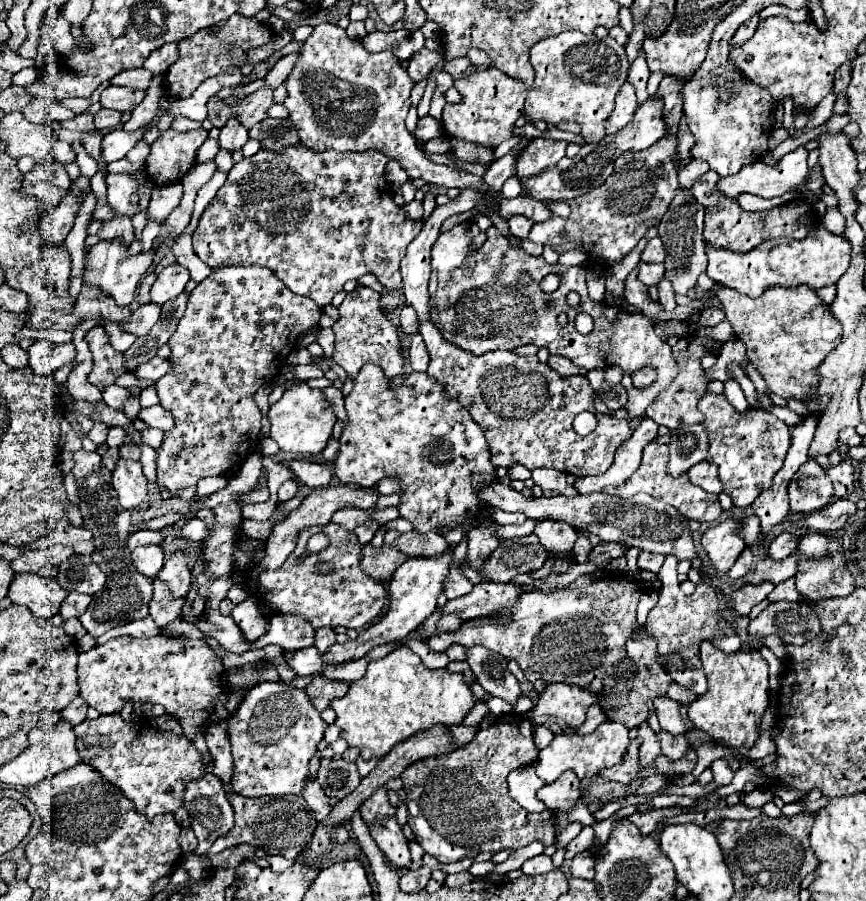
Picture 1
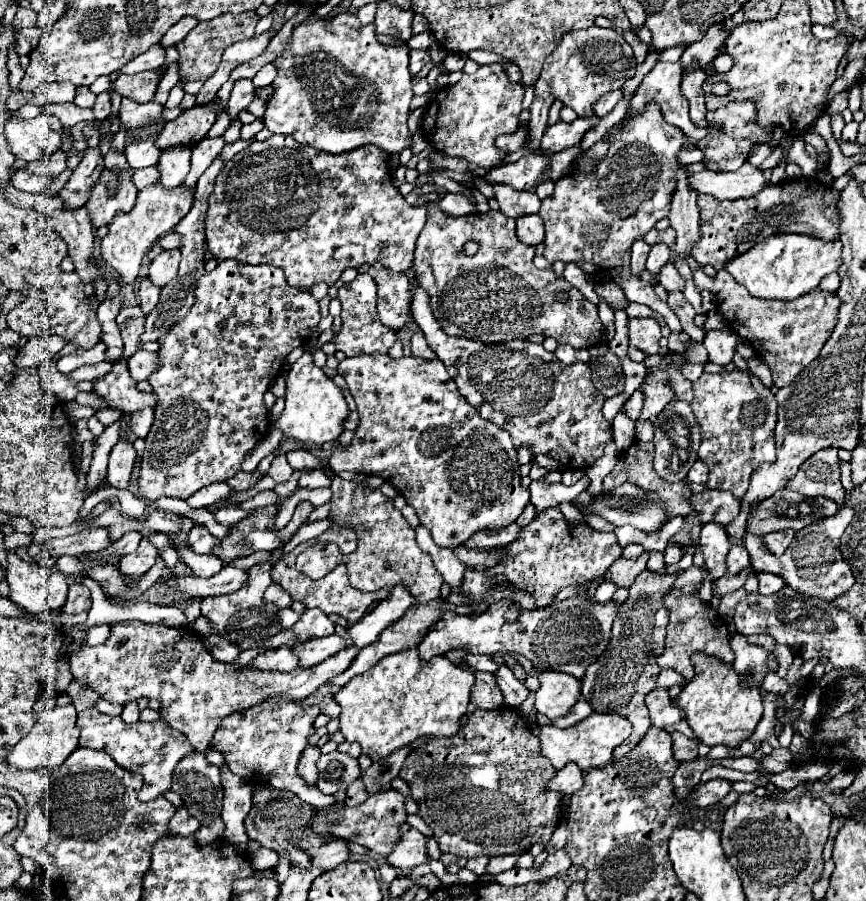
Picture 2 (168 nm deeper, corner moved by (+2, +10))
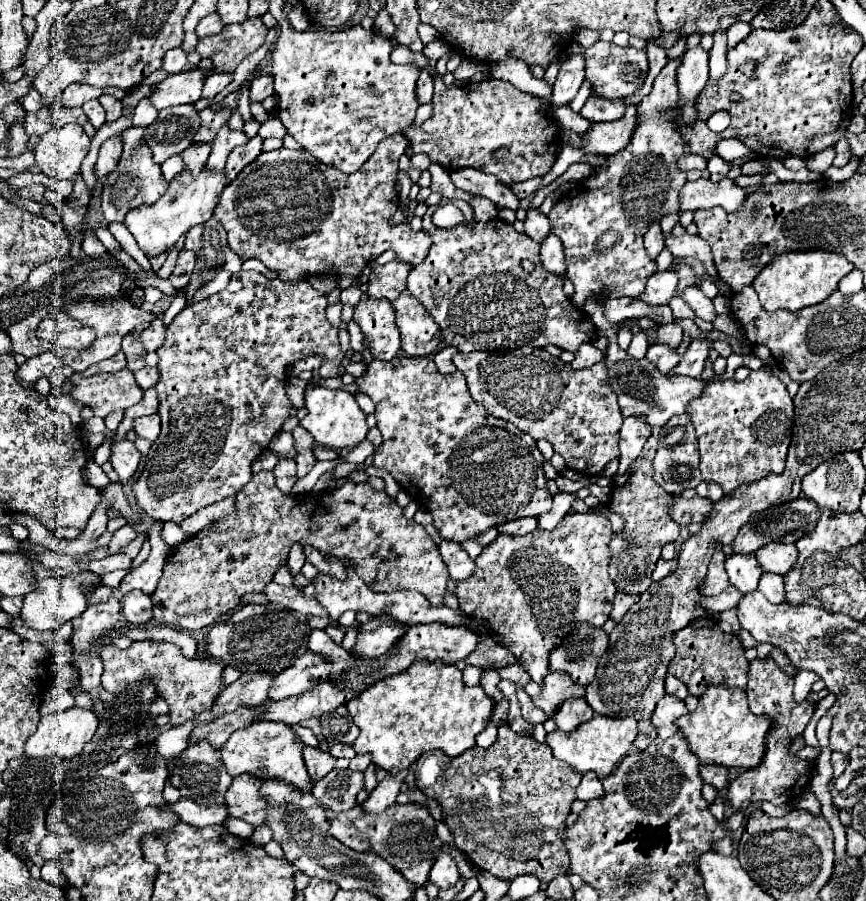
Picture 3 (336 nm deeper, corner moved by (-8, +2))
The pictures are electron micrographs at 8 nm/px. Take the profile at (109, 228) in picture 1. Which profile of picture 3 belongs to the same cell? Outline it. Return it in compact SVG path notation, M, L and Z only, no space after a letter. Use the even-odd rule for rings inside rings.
M131 127L127 131L123 131L123 135L121 135L123 155L119 159L117 169L109 175L107 187L101 193L101 209L109 223L113 223L113 221L123 223L125 215L131 209L139 207L141 203L155 203L167 189L167 181L163 179L161 165L153 163L153 153L147 147L147 143L143 141L143 133L145 133L145 127Z

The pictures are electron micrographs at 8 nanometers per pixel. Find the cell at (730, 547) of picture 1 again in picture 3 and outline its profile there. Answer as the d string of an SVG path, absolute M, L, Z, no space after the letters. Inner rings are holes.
M717 545L715 547L715 553L711 557L707 575L703 579L703 585L697 587L701 595L719 595L723 589L729 587L729 581L727 581L725 569L723 569L723 563L725 563L725 553L721 551L721 545Z

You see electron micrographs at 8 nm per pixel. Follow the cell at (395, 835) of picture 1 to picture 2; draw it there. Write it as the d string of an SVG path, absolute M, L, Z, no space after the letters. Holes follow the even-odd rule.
M401 825L401 839L393 845L393 851L387 855L387 863L395 869L401 869L399 873L407 873L413 865L421 865L429 861L427 847L425 847L425 835L413 829L411 825Z

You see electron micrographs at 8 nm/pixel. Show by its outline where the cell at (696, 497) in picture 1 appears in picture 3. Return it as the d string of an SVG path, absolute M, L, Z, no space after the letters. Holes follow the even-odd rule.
M651 435L641 451L641 455L627 467L623 475L619 475L613 483L611 491L611 503L609 511L621 515L625 519L625 527L621 533L613 533L611 537L611 561L609 561L609 577L615 583L619 591L625 593L637 593L649 589L651 573L655 569L657 559L661 557L661 549L665 543L671 543L679 535L679 525L667 517L667 511L663 509L663 501L667 501L667 493L659 489L659 485L653 481L652 462L657 449L657 435Z

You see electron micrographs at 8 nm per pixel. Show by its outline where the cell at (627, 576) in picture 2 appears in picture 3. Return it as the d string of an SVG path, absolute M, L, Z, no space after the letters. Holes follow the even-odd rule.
M617 593L615 597L615 605L613 605L613 611L611 611L611 619L615 623L619 623L623 619L623 615L631 609L631 605L637 601L639 597L637 595L629 595L629 593Z

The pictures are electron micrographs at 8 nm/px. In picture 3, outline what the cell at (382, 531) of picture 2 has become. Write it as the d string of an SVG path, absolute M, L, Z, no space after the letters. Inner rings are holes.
M261 471L251 477L251 481L235 497L235 513L227 519L219 519L207 525L193 537L187 537L179 543L165 561L163 575L155 593L151 595L155 621L169 627L179 627L183 631L199 631L207 625L213 625L217 617L235 609L243 595L263 593L265 585L273 581L273 575L279 567L287 563L289 549L293 543L311 545L323 555L333 555L341 561L353 565L355 573L377 593L393 593L401 589L413 589L427 597L431 605L443 605L443 593L447 591L447 567L439 555L437 545L429 537L423 525L413 519L403 517L403 509L393 503L387 493L375 491L369 483L347 481L343 487L323 491L317 497L313 493L291 497L275 485L271 471Z

